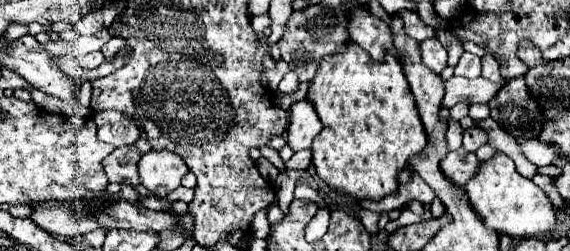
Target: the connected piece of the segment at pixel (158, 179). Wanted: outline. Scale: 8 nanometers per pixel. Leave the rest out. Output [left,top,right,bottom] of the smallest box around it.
[139,151,187,197]

